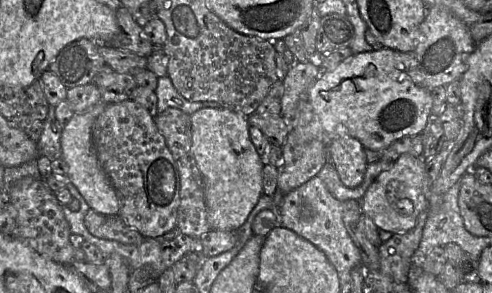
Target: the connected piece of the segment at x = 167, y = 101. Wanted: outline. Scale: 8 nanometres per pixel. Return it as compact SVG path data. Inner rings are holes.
M167 76L158 78L157 87L154 92L157 96L156 109L158 113L167 108L176 108L191 115L199 109L221 107L215 102L194 102L185 99L178 93L170 78Z

